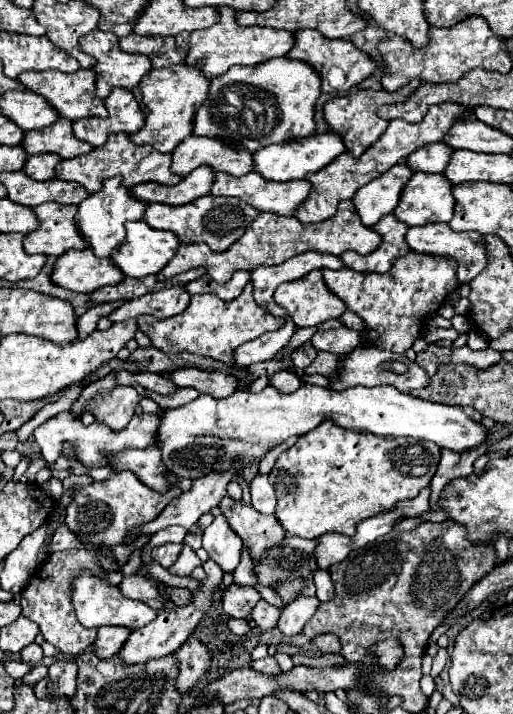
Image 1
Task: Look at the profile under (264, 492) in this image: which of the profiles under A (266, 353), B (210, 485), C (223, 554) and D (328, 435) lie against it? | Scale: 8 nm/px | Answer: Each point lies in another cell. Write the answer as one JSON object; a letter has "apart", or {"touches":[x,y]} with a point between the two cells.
{"A":"apart","B":"apart","C":"apart","D":{"touches":[274,492]}}

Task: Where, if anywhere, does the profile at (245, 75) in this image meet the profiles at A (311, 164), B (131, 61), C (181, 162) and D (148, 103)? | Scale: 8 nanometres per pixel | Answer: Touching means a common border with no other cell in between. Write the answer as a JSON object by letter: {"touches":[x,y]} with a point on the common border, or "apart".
{"A":{"touches":[284,141]},"B":"apart","C":{"touches":[223,142]},"D":{"touches":[199,106]}}

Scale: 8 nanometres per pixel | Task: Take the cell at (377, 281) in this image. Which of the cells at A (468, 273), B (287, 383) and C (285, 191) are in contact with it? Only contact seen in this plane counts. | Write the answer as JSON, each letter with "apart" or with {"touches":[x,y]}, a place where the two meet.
{"A":{"touches":[441,255]},"B":"apart","C":"apart"}

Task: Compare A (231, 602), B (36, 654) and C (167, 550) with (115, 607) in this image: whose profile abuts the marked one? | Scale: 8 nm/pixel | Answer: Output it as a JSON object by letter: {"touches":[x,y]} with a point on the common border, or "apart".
{"A":"apart","B":"apart","C":"apart"}

